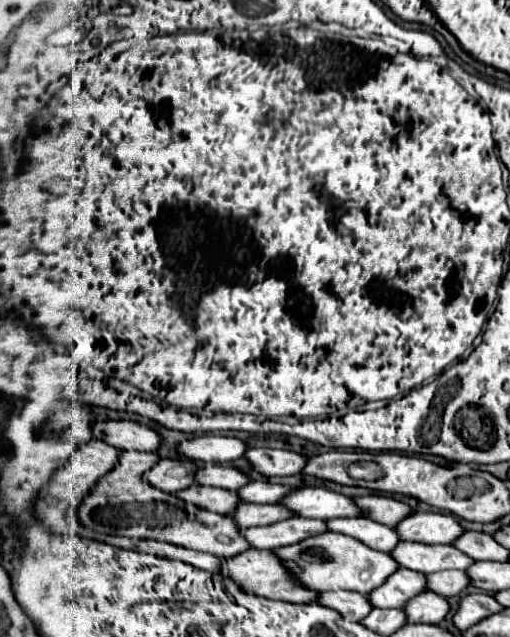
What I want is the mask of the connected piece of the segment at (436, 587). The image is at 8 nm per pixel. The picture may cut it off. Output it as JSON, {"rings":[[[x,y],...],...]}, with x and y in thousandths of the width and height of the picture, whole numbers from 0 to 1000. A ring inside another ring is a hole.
{"rings":[[[871,895],[835,901],[835,926],[863,936],[894,936],[918,920],[918,907],[902,895]]]}

